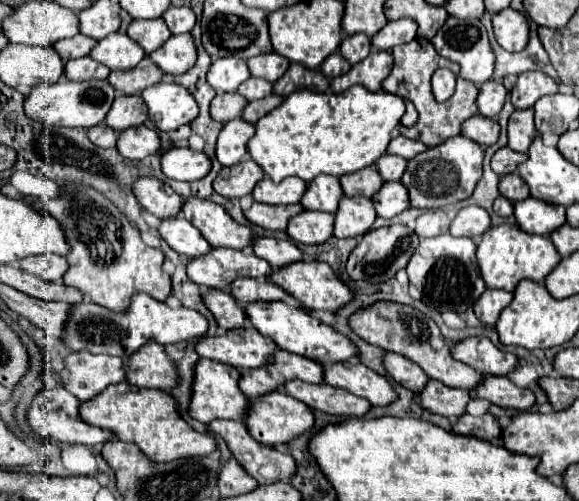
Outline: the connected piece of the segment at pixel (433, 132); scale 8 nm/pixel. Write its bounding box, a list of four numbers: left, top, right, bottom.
[383,37,479,147]

